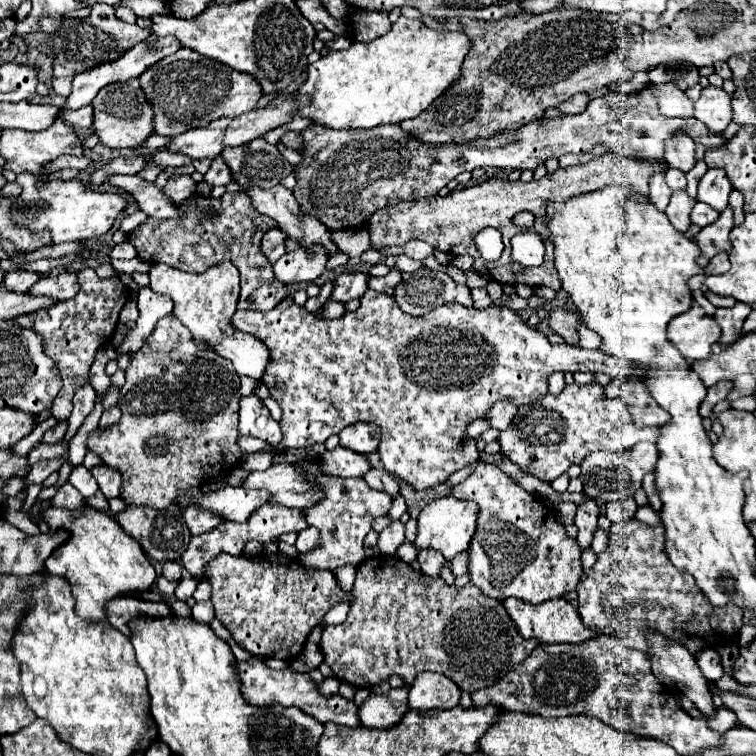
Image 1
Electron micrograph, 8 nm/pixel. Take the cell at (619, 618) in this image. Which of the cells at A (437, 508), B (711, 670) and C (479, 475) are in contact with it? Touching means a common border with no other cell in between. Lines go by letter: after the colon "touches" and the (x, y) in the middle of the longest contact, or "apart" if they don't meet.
A: apart
B: touches (704, 649)
C: touches (580, 580)

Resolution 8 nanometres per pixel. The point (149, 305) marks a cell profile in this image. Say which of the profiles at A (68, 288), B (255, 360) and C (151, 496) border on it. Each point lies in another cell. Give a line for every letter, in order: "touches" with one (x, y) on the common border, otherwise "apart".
A: apart
B: touches (165, 295)
C: touches (148, 334)

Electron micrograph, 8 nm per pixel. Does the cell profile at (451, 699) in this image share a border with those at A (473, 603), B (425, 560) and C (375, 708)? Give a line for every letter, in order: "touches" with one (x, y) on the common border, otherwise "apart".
A: touches (438, 673)
B: apart
C: touches (408, 697)

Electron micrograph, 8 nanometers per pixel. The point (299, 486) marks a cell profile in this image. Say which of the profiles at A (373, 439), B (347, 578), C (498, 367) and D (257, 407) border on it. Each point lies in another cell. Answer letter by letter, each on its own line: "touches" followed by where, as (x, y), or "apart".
A: apart
B: apart
C: touches (262, 470)
D: apart

